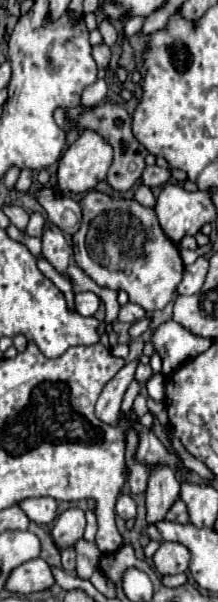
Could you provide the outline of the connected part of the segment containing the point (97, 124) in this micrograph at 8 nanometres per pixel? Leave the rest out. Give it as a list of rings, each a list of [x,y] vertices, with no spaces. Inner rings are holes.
[[[101,103],[97,107],[91,107],[91,109],[83,109],[83,115],[77,119],[77,123],[71,123],[69,117],[67,117],[67,111],[63,109],[57,109],[55,111],[55,119],[57,123],[69,131],[73,127],[79,127],[79,129],[93,129],[97,131],[115,151],[115,157],[113,157],[113,163],[109,167],[109,173],[107,173],[107,183],[117,189],[117,191],[129,191],[135,181],[141,177],[143,169],[145,169],[145,157],[147,157],[147,149],[133,137],[133,131],[131,131],[131,115],[125,111],[125,107],[121,105],[115,105],[115,103]]]

